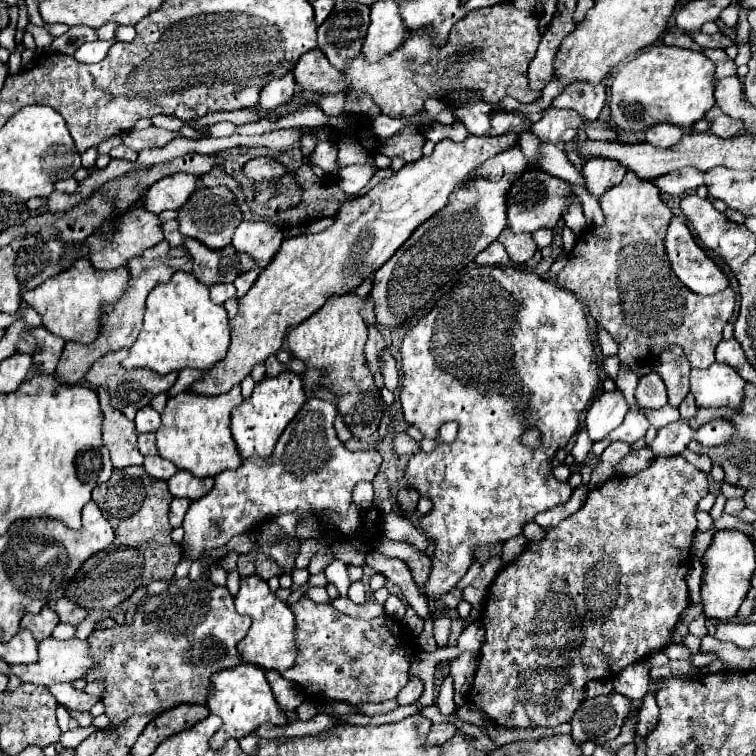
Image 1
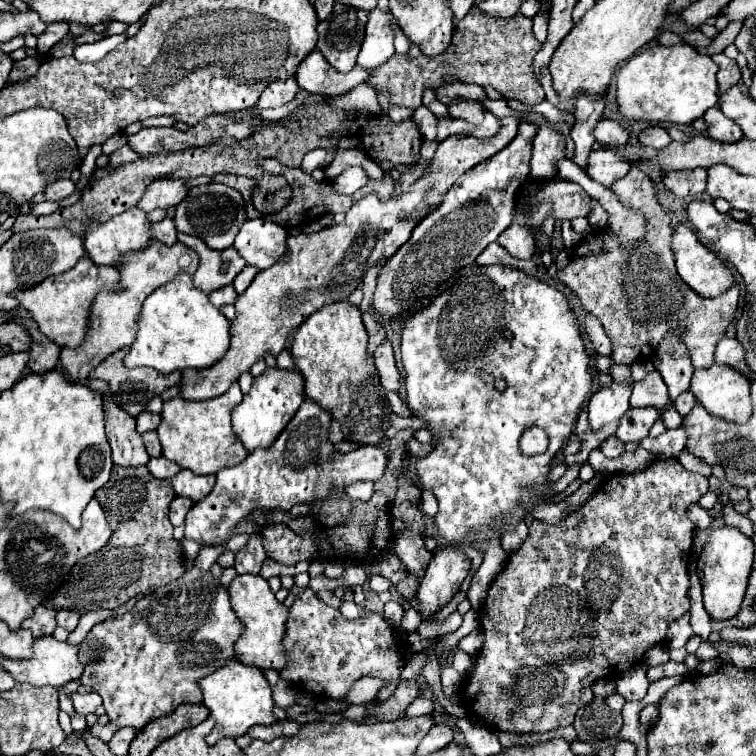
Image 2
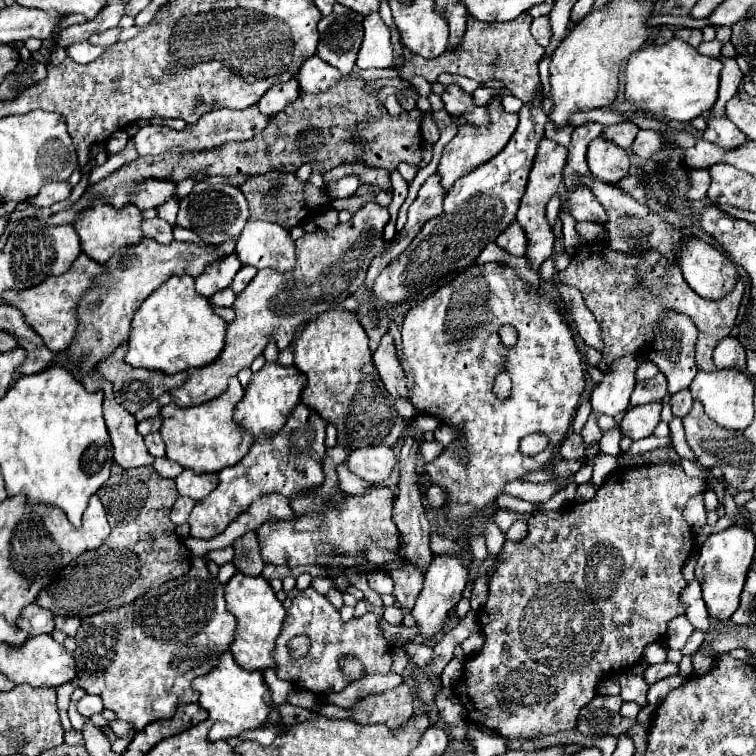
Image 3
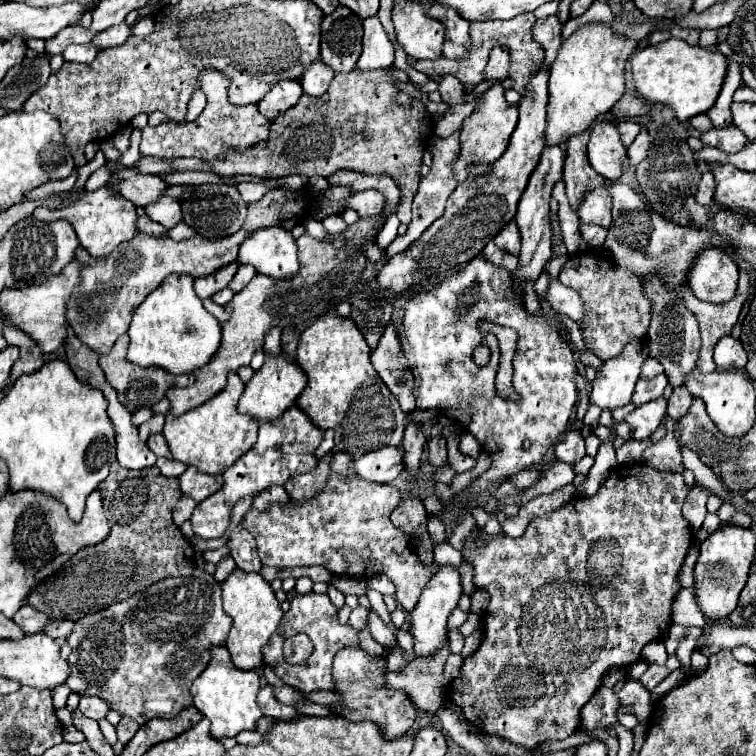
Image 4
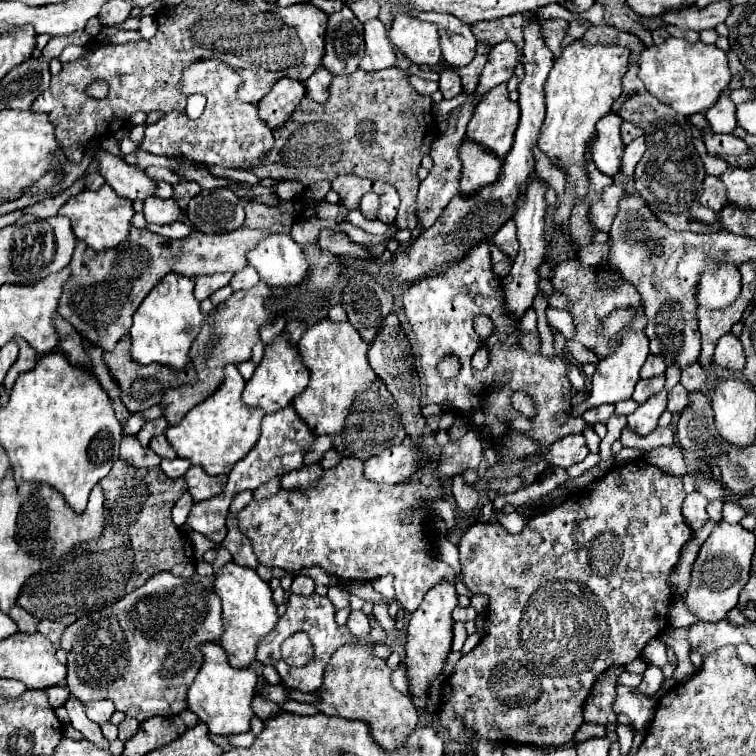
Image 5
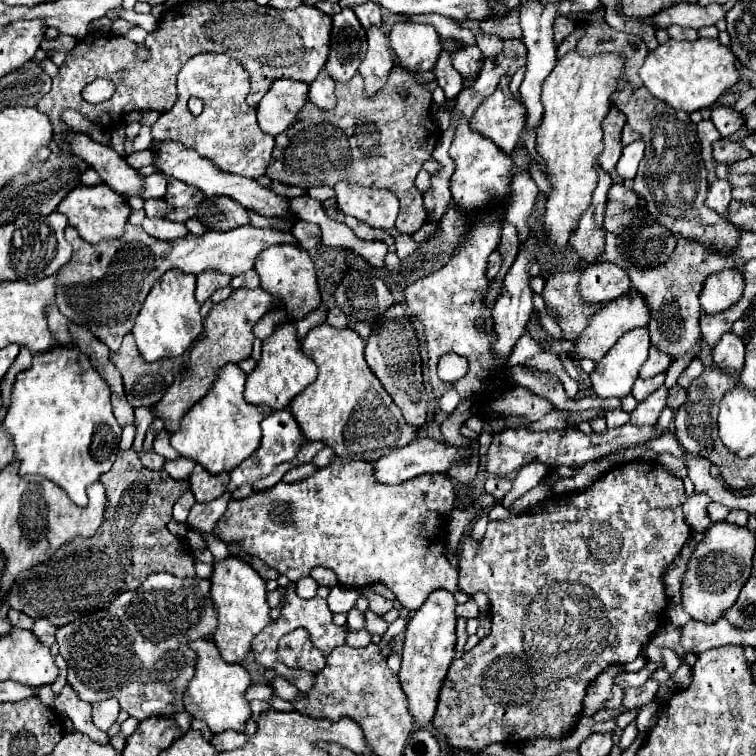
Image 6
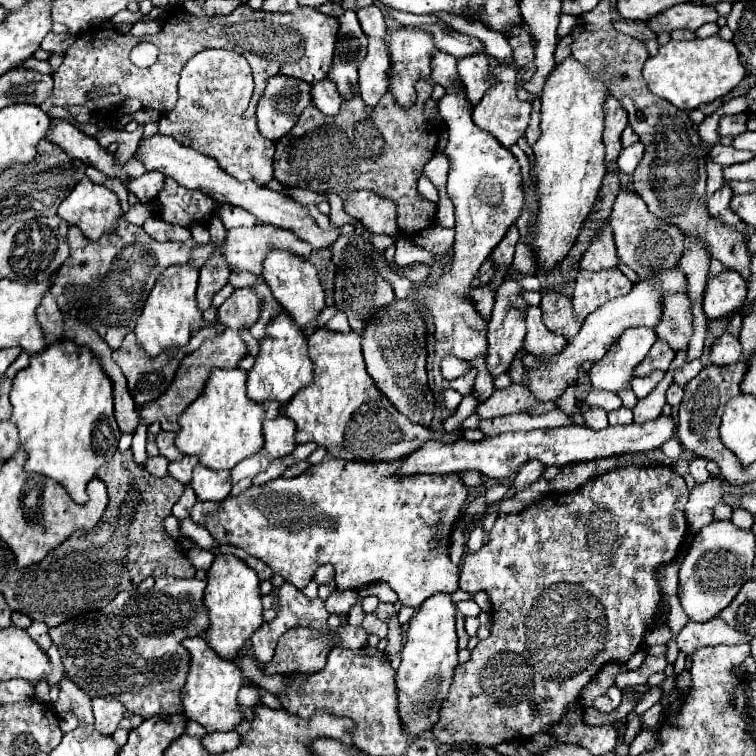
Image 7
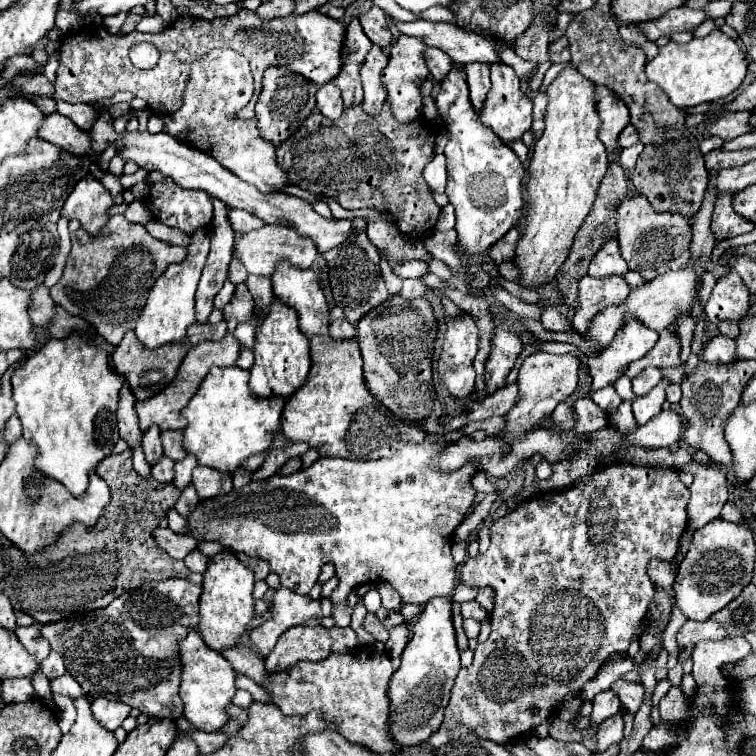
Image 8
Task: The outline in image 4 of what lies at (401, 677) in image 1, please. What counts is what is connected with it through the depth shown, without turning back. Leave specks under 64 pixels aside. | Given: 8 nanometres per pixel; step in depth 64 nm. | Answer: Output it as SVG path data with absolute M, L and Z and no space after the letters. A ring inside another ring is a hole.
M308 592L308 594L296 594L290 602L290 610L288 614L284 614L280 628L276 630L276 636L272 636L272 640L268 642L268 648L264 648L264 660L268 666L274 668L276 676L284 680L284 684L298 688L302 692L316 692L316 690L334 690L334 678L332 678L332 660L336 656L338 650L342 648L360 648L360 634L350 626L350 624L340 624L338 622L338 612L332 606L328 594L316 594L316 592ZM300 632L306 632L314 644L314 652L310 654L310 658L302 664L290 664L284 660L282 654L282 644L284 638L296 636Z

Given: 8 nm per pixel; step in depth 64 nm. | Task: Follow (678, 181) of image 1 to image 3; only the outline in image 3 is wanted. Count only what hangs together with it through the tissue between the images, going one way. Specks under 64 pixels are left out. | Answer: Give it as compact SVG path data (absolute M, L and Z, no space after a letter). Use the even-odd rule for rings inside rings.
M688 170L684 174L684 180L688 184L688 192L686 192L688 200L702 200L706 196L710 184L710 174L706 170Z

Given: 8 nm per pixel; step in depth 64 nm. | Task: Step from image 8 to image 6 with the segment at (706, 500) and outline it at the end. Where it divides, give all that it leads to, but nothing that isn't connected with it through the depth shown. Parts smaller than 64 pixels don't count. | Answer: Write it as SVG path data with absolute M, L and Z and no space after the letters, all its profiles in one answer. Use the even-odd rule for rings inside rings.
M692 494L686 498L684 518L694 532L704 532L712 524L708 518L708 512L706 512L708 504L710 504L710 498L706 494Z

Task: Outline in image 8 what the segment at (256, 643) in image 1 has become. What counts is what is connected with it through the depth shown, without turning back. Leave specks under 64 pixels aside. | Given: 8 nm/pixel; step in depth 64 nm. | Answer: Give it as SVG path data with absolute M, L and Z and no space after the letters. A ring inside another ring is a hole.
M220 552L210 558L204 572L202 596L200 596L200 636L216 650L224 652L240 644L240 638L250 630L250 622L256 618L254 612L254 572L246 568L232 552Z

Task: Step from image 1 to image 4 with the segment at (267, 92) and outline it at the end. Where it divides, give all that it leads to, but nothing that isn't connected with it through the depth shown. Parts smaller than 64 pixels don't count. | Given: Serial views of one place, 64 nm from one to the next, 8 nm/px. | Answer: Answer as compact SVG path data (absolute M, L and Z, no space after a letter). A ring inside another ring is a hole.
M284 80L270 88L270 92L258 102L258 110L268 120L274 120L278 114L286 112L302 96L302 86L298 80Z

